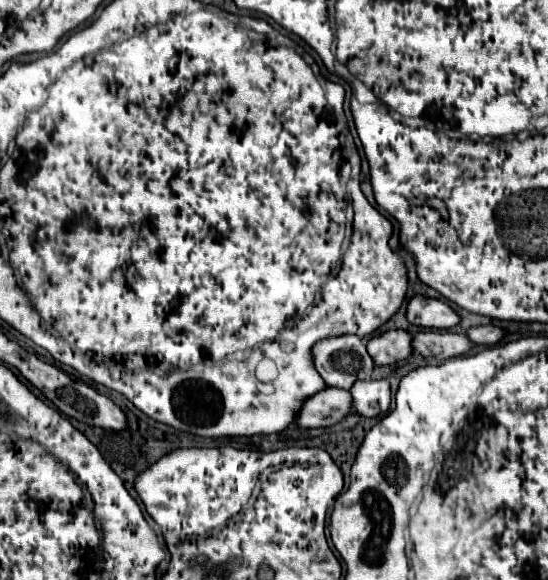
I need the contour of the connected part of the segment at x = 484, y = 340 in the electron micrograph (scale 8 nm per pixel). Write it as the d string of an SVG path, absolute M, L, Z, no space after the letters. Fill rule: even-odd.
M475 326L475 328L469 328L465 332L465 336L477 344L477 346L489 346L489 344L497 344L501 338L503 338L503 330L501 328L495 328L495 326Z

